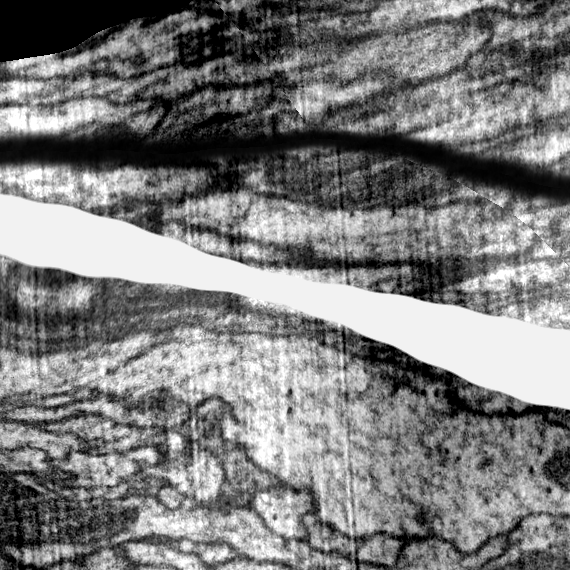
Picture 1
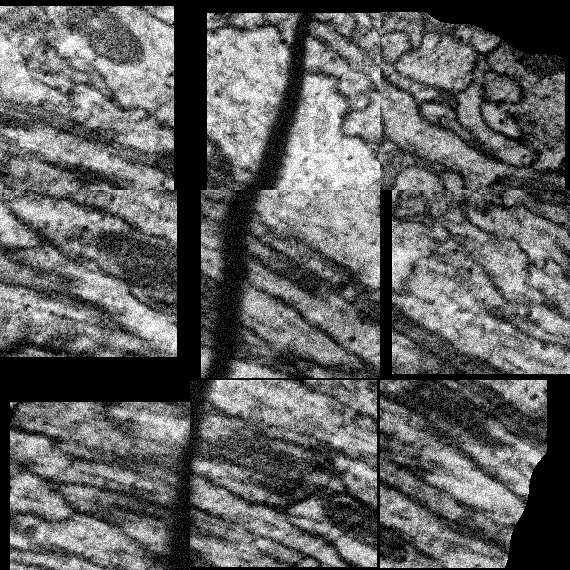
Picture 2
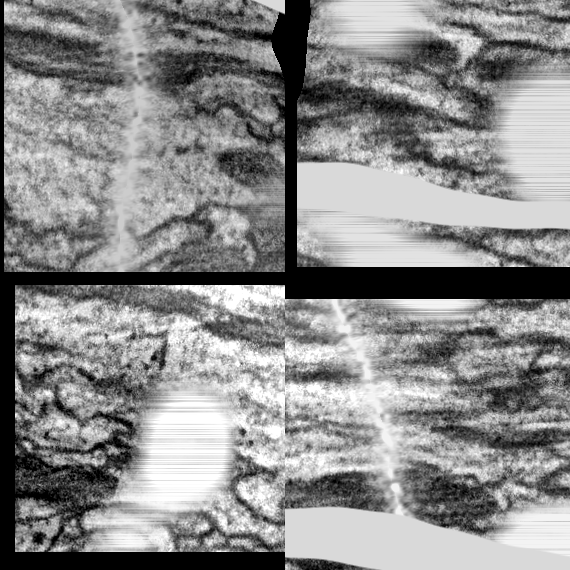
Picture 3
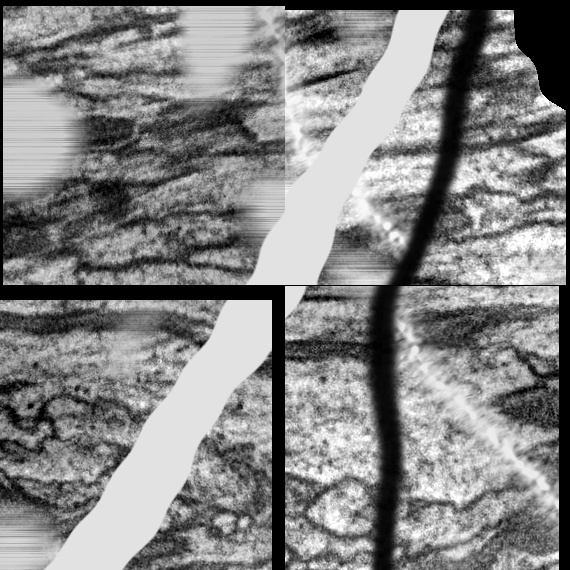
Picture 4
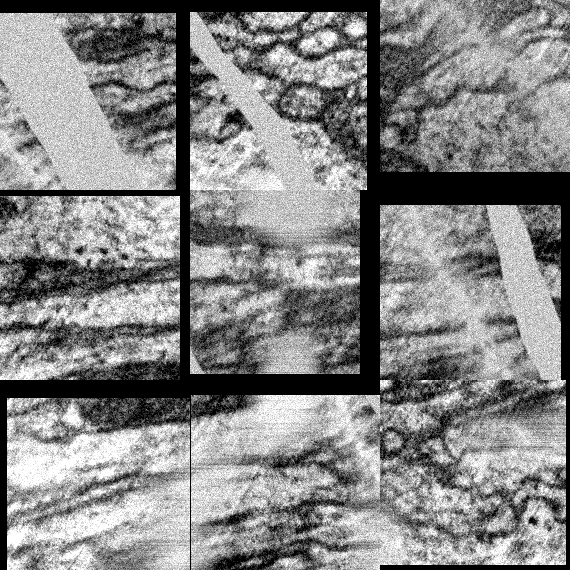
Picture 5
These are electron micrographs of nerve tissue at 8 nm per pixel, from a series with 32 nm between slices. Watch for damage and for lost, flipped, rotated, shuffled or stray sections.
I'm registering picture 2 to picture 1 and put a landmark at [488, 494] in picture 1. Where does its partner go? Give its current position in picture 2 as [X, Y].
[232, 65]

